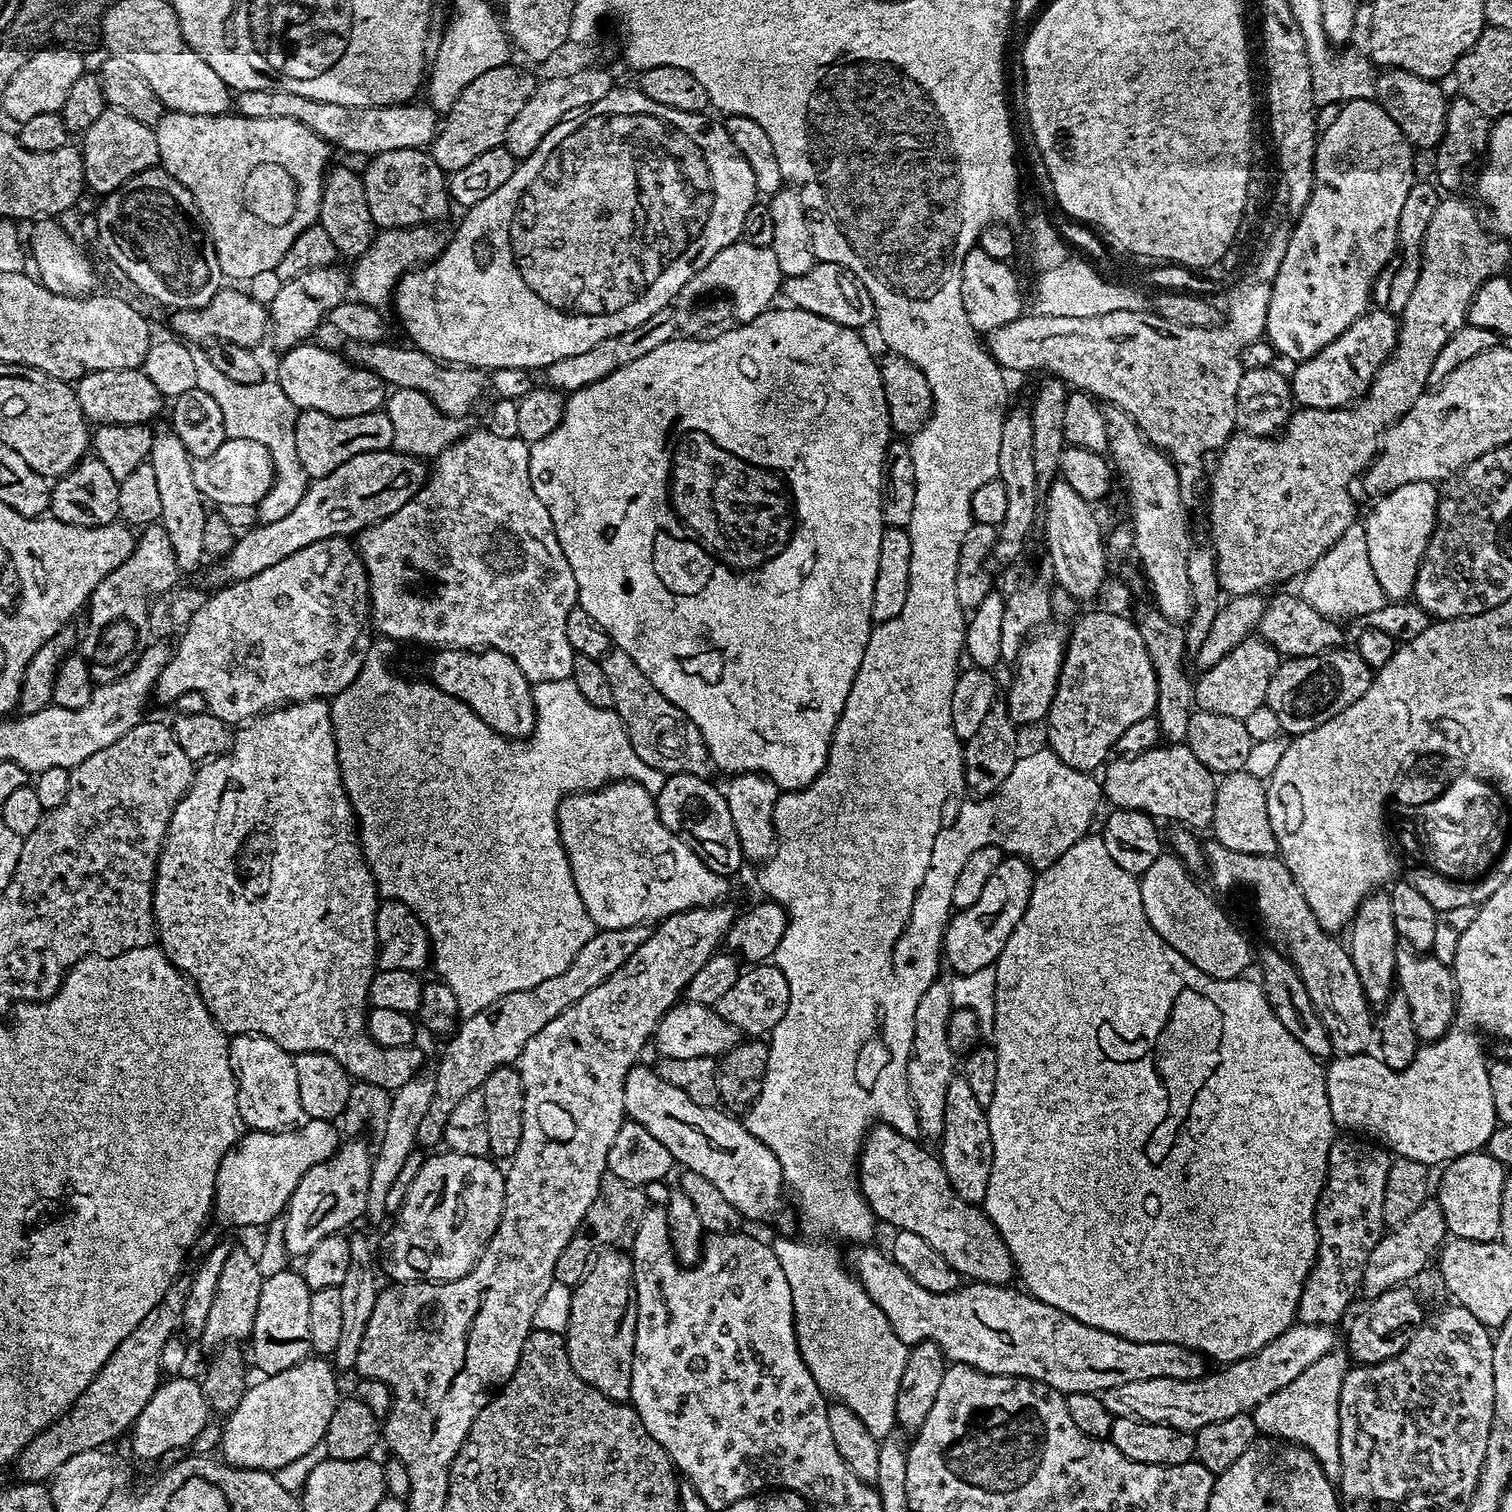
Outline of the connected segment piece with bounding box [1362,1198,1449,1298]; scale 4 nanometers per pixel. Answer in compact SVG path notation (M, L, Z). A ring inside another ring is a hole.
M1429 1198L1424 1205L1410 1218L1406 1218L1400 1224L1391 1225L1380 1237L1379 1242L1370 1250L1370 1258L1364 1267L1364 1279L1362 1281L1362 1292L1368 1298L1375 1298L1386 1294L1386 1290L1407 1285L1428 1264L1428 1259L1437 1255L1438 1249L1444 1244L1449 1235L1448 1223L1442 1214L1440 1201Z

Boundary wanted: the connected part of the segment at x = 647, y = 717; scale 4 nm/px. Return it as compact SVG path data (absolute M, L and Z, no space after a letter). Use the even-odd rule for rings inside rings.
M613 647L600 660L602 671L610 682L610 690L614 693L614 709L617 718L624 724L626 734L634 746L634 754L646 762L646 766L656 768L659 772L671 774L685 772L695 776L707 777L710 772L708 747L692 719L682 711L670 698L663 696L638 670L634 658L626 654L626 650Z

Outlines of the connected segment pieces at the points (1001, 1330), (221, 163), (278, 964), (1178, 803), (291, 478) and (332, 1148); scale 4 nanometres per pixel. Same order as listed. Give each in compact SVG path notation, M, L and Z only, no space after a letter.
M852 1246L846 1256L846 1264L853 1276L864 1287L866 1295L882 1310L890 1322L894 1334L905 1344L921 1344L923 1340L934 1342L944 1351L952 1364L969 1364L979 1372L995 1376L1021 1376L1037 1380L1065 1394L1084 1392L1099 1394L1110 1386L1123 1386L1125 1382L1147 1382L1149 1378L1178 1378L1193 1380L1205 1375L1205 1357L1192 1348L1174 1342L1138 1342L1127 1340L1118 1334L1098 1330L1078 1322L1070 1314L1029 1296L1027 1291L1015 1292L1012 1286L968 1282L952 1292L935 1292L918 1286L902 1266L892 1261L891 1255L879 1252L872 1246Z
M165 111L164 117L160 119L159 124L155 125L154 131L160 151L160 164L164 171L169 172L179 184L183 184L186 190L190 190L194 202L200 208L200 213L204 215L204 220L208 224L218 254L218 262L229 281L247 282L254 278L254 274L262 274L262 270L275 270L280 265L281 258L286 255L297 238L307 228L313 227L319 221L320 199L324 196L324 181L330 168L328 159L334 155L334 149L324 137L310 130L310 126L302 126L302 122L294 118L246 118L239 114L195 116L194 114Z
M327 699L319 700L299 700L297 704L286 704L279 708L273 708L271 712L266 712L254 720L247 721L243 726L235 729L234 735L230 740L230 750L223 754L211 757L195 769L192 785L188 788L187 794L178 802L174 814L170 818L168 833L164 839L164 845L160 847L160 857L156 859L156 879L152 882L152 919L156 921L156 940L164 957L168 959L179 972L183 972L189 980L195 984L206 1010L214 1018L214 1022L224 1032L225 1036L265 1036L270 1038L270 1042L278 1042L282 1050L293 1054L298 1052L321 1052L330 1054L330 1058L338 1058L348 1075L357 1081L365 1084L373 1084L387 1090L397 1090L404 1086L406 1082L418 1076L420 1067L424 1064L424 1056L416 1046L400 1048L384 1048L368 1032L368 1015L370 1013L370 993L372 991L372 977L378 971L377 965L377 941L376 941L376 912L382 903L382 897L376 886L376 876L372 873L372 867L368 864L368 859L364 856L364 846L362 843L362 832L358 827L358 819L355 809L352 808L352 800L348 796L348 791L344 789L344 773L340 770L338 754L336 753L336 727L332 724L332 709Z
M1183 742L1165 743L1163 746L1150 748L1137 756L1109 759L1103 772L1102 796L1105 801L1109 800L1112 808L1133 808L1139 812L1146 812L1153 818L1159 818L1161 821L1163 821L1162 819L1177 820L1180 826L1187 826L1192 830L1207 829L1211 825L1217 777L1209 768L1202 766L1202 762L1198 762L1198 758L1194 758L1194 754Z
M191 345L190 354L194 361L196 388L210 394L221 407L229 439L245 438L247 441L262 442L270 450L271 458L275 462L277 478L271 491L258 506L259 517L265 523L281 520L296 508L310 483L298 458L294 435L300 410L286 396L279 381L266 378L256 384L233 382L226 374L216 369L203 345Z
M309 1120L282 1132L241 1135L219 1164L215 1178L214 1216L240 1226L265 1227L279 1219L306 1170L335 1155L340 1145L339 1129L327 1120Z

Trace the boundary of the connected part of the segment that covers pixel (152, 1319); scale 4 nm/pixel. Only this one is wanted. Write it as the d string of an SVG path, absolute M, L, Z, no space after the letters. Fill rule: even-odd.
M191 1275L177 1276L154 1310L150 1310L150 1314L146 1314L146 1318L142 1318L142 1322L138 1322L138 1326L134 1326L134 1330L130 1330L122 1342L118 1342L110 1358L106 1358L106 1362L96 1371L90 1386L82 1390L79 1398L57 1420L39 1429L36 1437L17 1453L14 1466L21 1481L47 1481L67 1460L74 1458L74 1454L103 1449L108 1446L104 1444L118 1439L124 1431L125 1435L135 1425L146 1402L150 1402L162 1383L162 1350L166 1342L177 1335L176 1327L181 1327L191 1285Z

